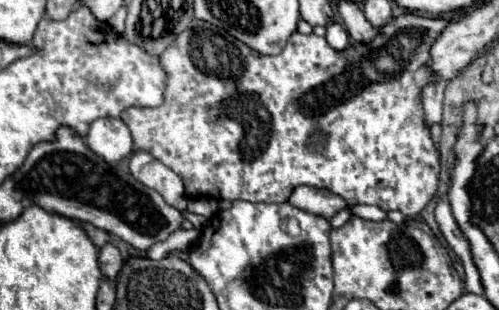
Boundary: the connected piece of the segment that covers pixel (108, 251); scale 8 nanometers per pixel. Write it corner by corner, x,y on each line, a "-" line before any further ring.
106,244
100,248
100,256
98,256
98,262
100,262
100,272
106,280
114,282
116,280
116,274
122,266
122,256
118,252
118,248
114,244

